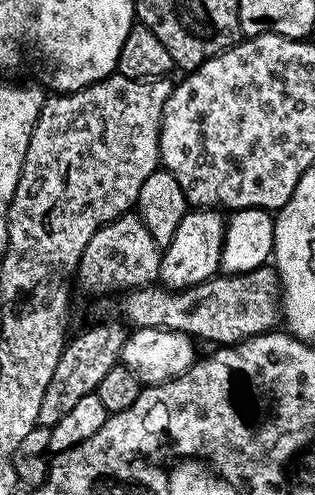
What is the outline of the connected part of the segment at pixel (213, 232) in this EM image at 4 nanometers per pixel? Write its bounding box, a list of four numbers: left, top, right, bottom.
[159,207,225,290]

